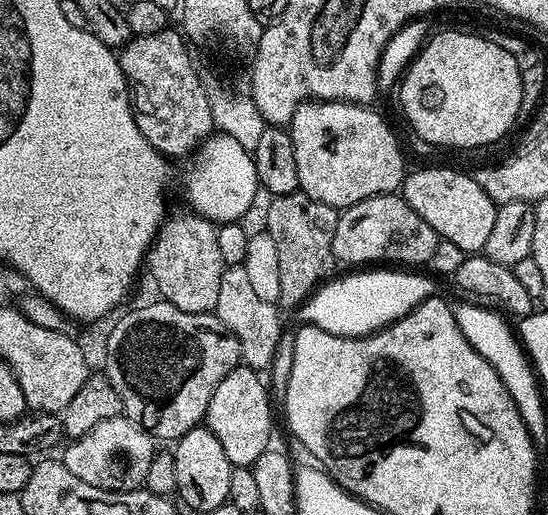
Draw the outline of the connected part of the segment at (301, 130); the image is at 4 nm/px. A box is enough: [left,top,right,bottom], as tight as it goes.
[289,101,405,209]

